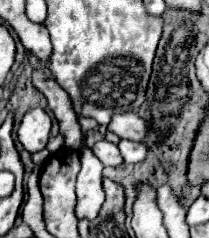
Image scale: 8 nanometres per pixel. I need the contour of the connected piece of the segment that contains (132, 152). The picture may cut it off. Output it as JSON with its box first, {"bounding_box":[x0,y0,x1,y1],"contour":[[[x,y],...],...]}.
{"bounding_box":[118,140,148,164],"contour":[[[120,140],[118,148],[120,148],[120,152],[122,152],[124,162],[132,162],[132,164],[144,160],[144,156],[146,156],[146,152],[148,152],[146,144],[142,144],[142,142],[132,142],[132,140]]]}

